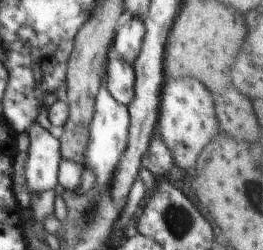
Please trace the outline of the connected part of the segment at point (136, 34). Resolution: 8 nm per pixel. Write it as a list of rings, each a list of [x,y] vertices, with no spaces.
[[[132,17],[126,22],[118,34],[112,46],[112,52],[120,58],[124,58],[128,64],[134,64],[134,60],[138,58],[142,41],[145,35],[145,24],[142,17]]]

